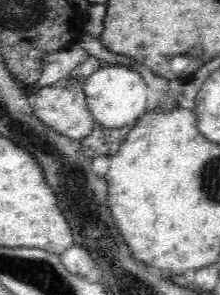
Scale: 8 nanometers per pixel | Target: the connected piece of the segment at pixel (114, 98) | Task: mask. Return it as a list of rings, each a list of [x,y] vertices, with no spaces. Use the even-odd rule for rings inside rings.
[[[106,66],[106,68],[101,67],[99,70],[96,70],[94,74],[90,74],[90,76],[83,80],[83,86],[87,105],[91,110],[95,123],[98,123],[105,128],[122,128],[124,124],[133,126],[146,112],[148,87],[144,81],[144,78],[142,78],[142,76],[134,70],[130,70],[123,66]]]

